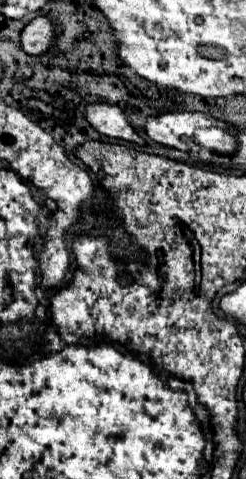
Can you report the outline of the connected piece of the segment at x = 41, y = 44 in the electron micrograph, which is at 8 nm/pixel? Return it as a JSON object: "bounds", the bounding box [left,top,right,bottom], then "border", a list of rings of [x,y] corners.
{"bounds":[21,16,57,56],"border":[[[37,16],[33,22],[29,22],[21,32],[21,42],[27,54],[41,56],[47,50],[53,48],[57,36],[55,36],[55,20],[47,16]]]}

